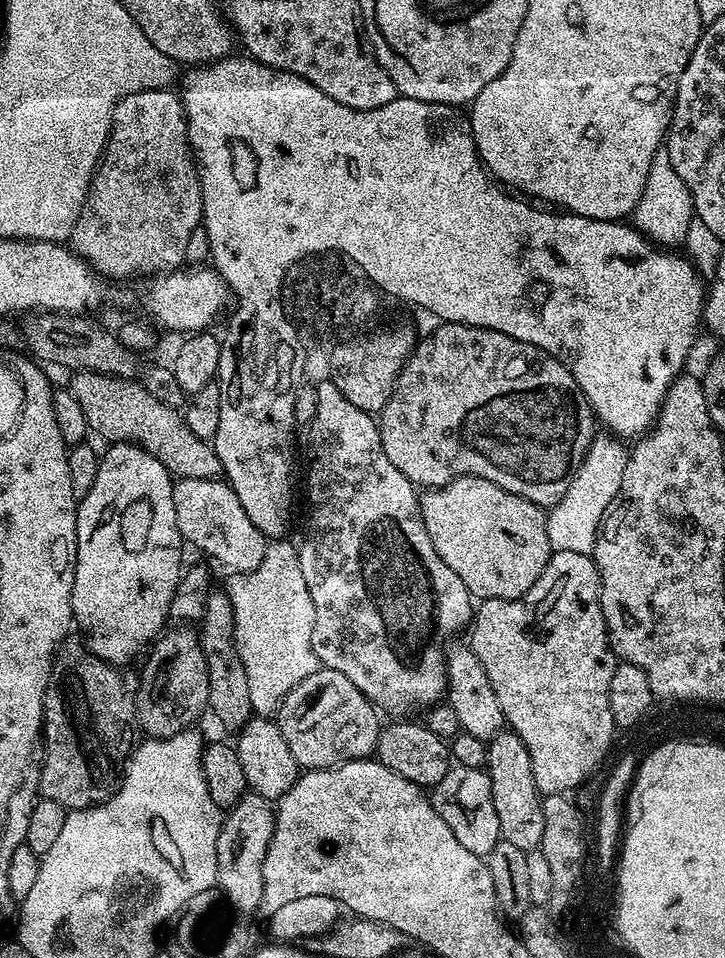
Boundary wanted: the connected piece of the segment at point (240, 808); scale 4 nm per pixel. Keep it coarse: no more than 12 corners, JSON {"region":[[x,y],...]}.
{"region":[[247,791],[227,809],[216,878],[240,916],[262,902],[273,805]]}

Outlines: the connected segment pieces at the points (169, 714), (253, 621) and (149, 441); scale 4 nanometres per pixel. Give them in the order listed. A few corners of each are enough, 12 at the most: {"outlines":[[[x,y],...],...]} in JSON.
{"outlines":[[[170,628],[138,672],[136,724],[165,740],[208,708],[199,631]],[[297,545],[229,575],[253,713],[268,718],[318,661]],[[77,372],[89,429],[136,444],[172,477],[224,467],[177,409],[143,383]]]}

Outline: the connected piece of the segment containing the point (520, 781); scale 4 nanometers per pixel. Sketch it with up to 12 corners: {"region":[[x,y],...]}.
{"region":[[526,742],[488,744],[486,771],[502,839],[542,842],[544,802]]}

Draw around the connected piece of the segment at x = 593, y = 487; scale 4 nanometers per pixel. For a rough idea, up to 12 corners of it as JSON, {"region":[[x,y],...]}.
{"region":[[597,435],[547,513],[555,551],[595,553],[629,449]]}

